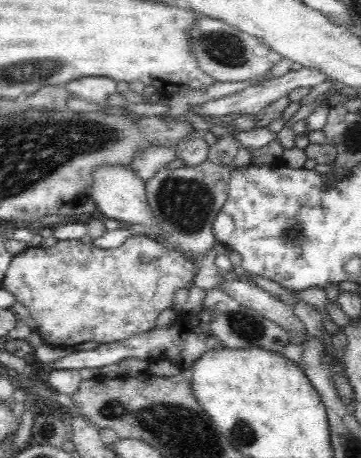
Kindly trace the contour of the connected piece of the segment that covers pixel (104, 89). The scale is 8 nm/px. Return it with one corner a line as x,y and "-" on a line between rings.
91,76
73,80
67,83
65,88
70,95
77,95
91,103
98,103
105,106
110,95
117,92
117,82
114,79
103,76

